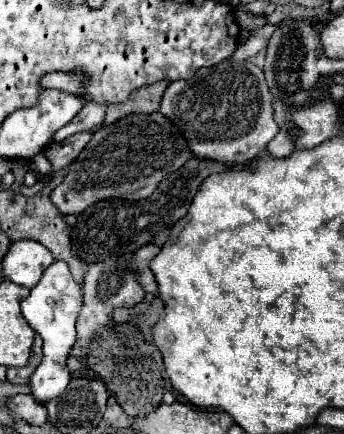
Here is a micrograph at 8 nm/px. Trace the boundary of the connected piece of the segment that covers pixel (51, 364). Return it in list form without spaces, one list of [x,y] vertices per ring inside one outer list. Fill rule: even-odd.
[[[55,262],[53,266],[49,266],[45,270],[43,278],[39,280],[39,284],[21,302],[21,312],[23,312],[25,320],[43,340],[43,362],[39,364],[35,374],[31,376],[33,396],[41,404],[57,398],[67,388],[67,384],[71,380],[69,370],[67,370],[67,358],[69,358],[69,352],[77,340],[75,322],[77,322],[81,304],[83,304],[83,290],[73,280],[65,262]]]

